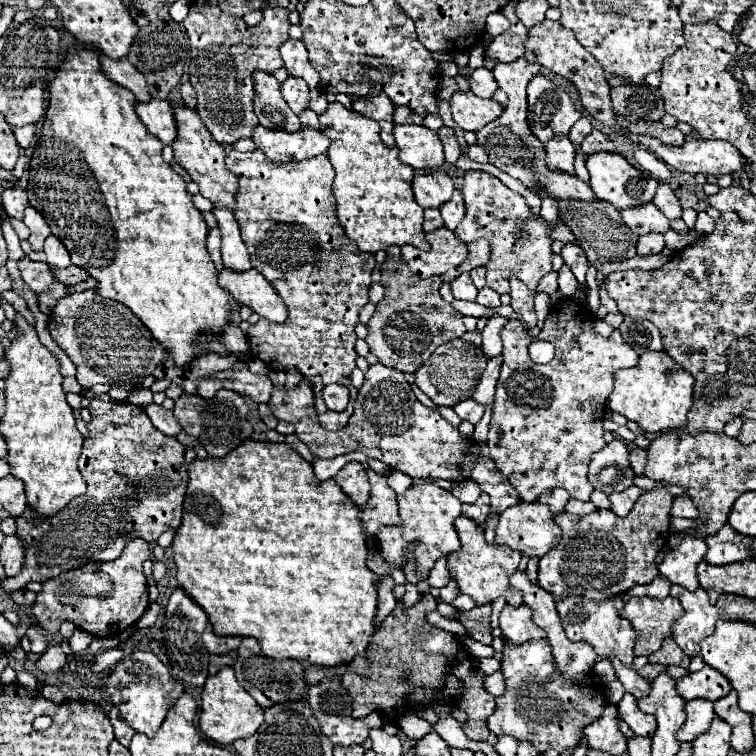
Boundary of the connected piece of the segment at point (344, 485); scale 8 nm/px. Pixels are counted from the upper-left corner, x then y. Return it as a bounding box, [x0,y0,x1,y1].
[336,462,370,506]

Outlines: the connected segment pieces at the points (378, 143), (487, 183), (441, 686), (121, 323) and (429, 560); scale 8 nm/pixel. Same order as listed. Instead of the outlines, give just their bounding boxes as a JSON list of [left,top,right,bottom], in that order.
[[320,102,428,252],[454,170,552,294],[342,600,498,746],[48,290,166,390],[378,482,462,578]]

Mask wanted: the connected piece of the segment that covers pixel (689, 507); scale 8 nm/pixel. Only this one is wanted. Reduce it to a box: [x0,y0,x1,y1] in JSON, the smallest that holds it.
[670,494,698,518]

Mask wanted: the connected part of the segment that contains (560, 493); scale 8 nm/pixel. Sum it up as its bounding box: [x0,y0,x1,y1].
[538,488,570,516]

